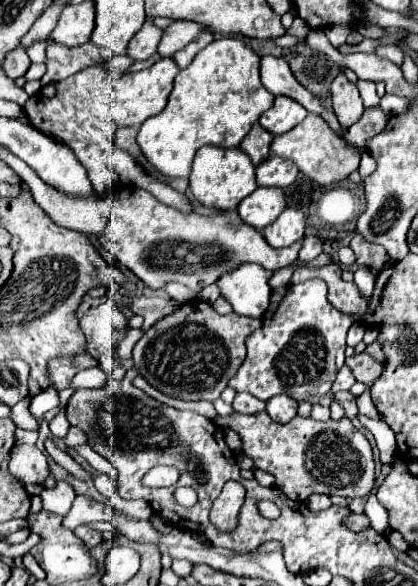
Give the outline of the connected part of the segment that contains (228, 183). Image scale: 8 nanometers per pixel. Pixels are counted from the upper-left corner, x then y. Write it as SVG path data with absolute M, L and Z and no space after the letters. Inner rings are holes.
M203 145L195 153L189 183L195 199L201 205L213 209L235 209L247 195L251 195L257 189L255 165L249 161L249 155L243 153L239 147L221 149L217 145Z

